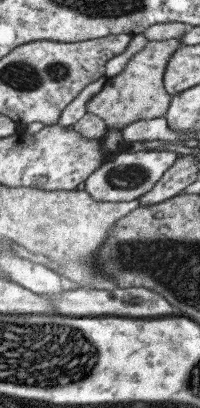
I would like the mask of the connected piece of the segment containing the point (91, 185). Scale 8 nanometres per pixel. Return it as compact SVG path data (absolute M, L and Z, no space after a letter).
M140 151L137 153L115 153L102 162L85 180L84 191L94 201L122 202L139 199L162 177L180 155L172 151Z

